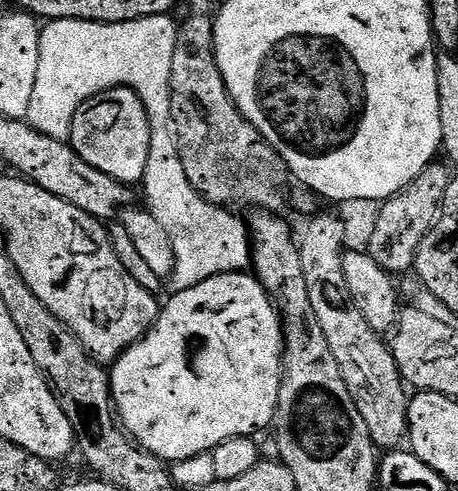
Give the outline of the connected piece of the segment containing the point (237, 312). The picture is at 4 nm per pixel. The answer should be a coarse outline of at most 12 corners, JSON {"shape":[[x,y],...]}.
{"shape":[[249,271],[175,291],[109,369],[179,464],[271,427],[282,318]]}

